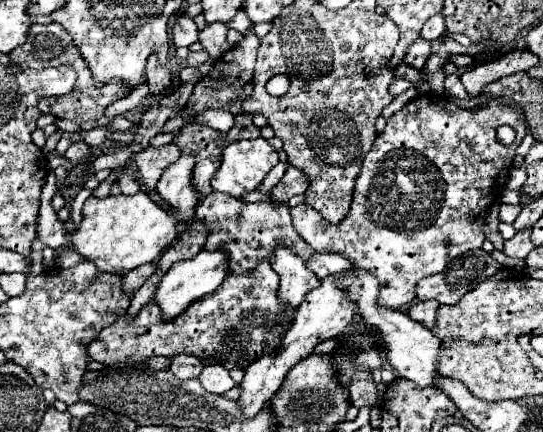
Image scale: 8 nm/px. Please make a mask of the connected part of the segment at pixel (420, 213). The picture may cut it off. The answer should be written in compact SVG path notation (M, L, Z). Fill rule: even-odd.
M421 93L387 121L385 131L377 135L371 151L365 155L349 217L339 225L329 225L321 221L315 209L299 205L291 209L293 227L315 251L339 251L347 255L351 263L357 263L357 267L371 271L379 279L377 303L381 307L399 309L415 299L415 285L423 277L441 273L447 261L483 245L483 217L495 203L495 195L501 197L505 191L515 151L525 133L525 123L507 105L493 107L493 103L489 103L485 109L473 113L437 93ZM501 125L515 129L515 143L501 145L497 141L497 127Z

